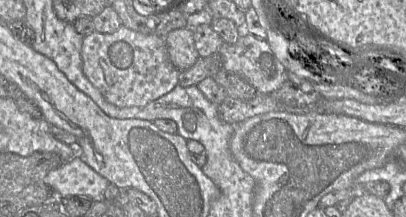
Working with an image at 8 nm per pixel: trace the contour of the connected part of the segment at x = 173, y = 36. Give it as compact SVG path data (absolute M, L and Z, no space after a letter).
M189 26L170 31L164 41L170 61L180 72L189 69L200 57L195 47L194 30Z

